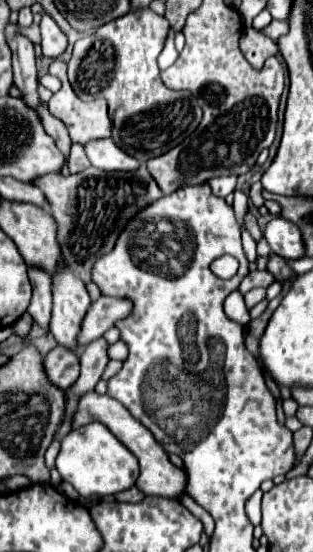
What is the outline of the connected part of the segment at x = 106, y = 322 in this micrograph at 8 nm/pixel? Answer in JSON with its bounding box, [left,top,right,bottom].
[76,296,130,346]

